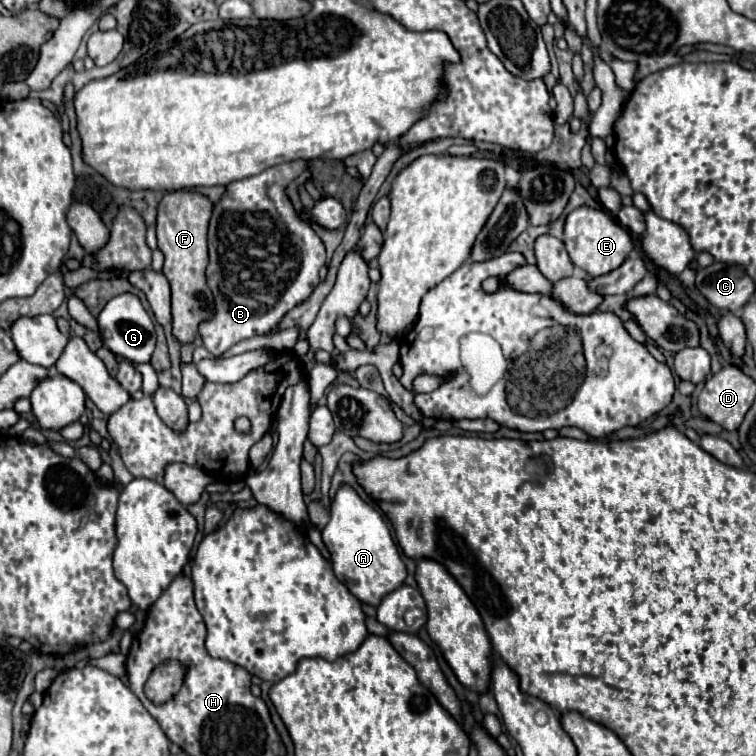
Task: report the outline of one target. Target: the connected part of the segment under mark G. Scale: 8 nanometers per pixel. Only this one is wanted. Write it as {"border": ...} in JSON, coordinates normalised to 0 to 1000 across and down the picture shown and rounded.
{"border":[[[161,388],[161,390],[153,390],[151,396],[146,396],[130,417],[130,433],[132,433],[132,446],[135,446],[138,456],[151,470],[169,475],[169,478],[180,478],[180,480],[198,478],[204,454],[206,454],[206,440],[204,440],[201,422],[196,419],[193,409],[188,406],[188,401],[180,390]]]}

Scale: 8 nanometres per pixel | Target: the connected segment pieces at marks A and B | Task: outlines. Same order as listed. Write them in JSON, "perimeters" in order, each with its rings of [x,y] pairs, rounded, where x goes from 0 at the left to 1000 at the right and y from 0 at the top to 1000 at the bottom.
{"perimeters":[[[[452,639],[439,660],[437,689],[426,702],[426,713],[437,729],[444,763],[476,795],[500,800],[511,784],[534,771],[537,750],[526,734],[513,694],[508,692],[505,681],[492,668],[487,668],[460,639]]],[[[402,213],[362,218],[347,226],[344,231],[333,231],[304,242],[294,263],[283,271],[283,284],[278,290],[275,303],[278,348],[272,356],[272,372],[283,393],[283,419],[267,425],[262,440],[267,446],[270,459],[286,472],[294,472],[296,464],[302,464],[320,448],[357,440],[362,433],[370,430],[373,419],[392,403],[405,398],[415,380],[423,374],[421,358],[431,345],[429,321],[410,298],[392,287],[384,263],[378,263],[376,258],[376,245],[386,239],[392,231],[397,231],[402,224]]]]}

